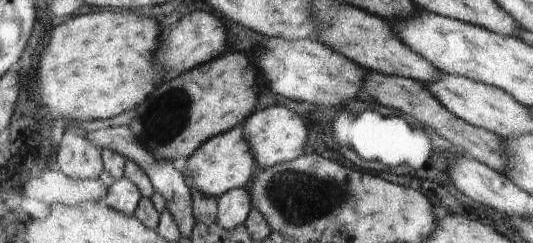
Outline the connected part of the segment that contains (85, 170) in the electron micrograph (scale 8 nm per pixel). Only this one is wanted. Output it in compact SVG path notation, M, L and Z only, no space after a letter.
M70 123L66 127L57 147L55 168L67 178L94 179L102 171L103 157L100 157L100 149L87 138L87 135L78 135L77 126L78 124Z

